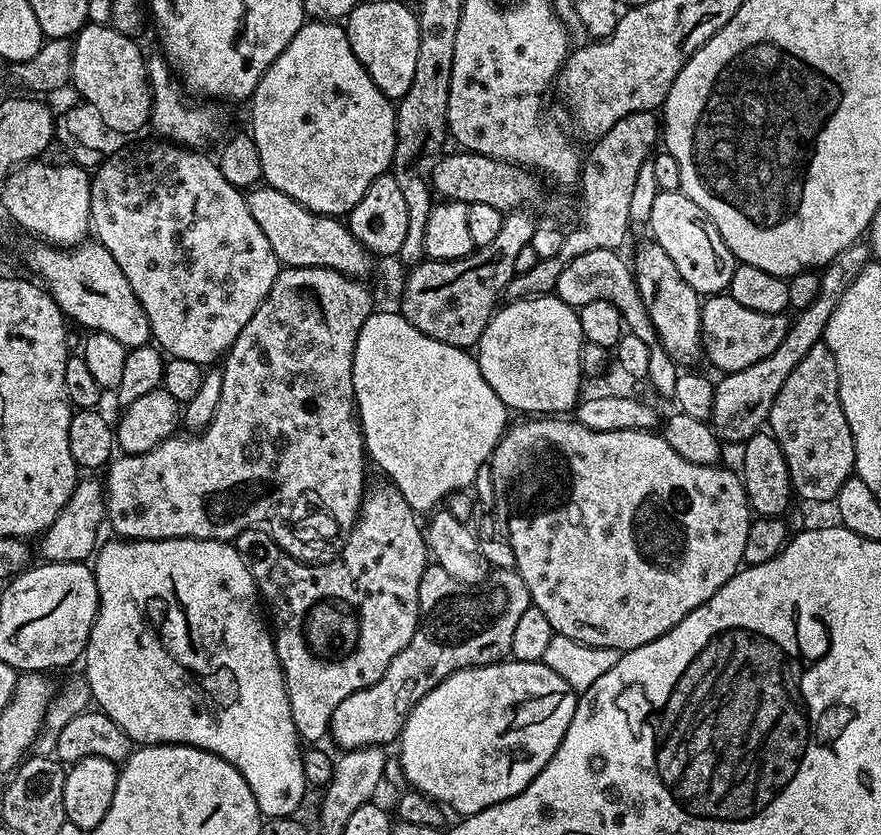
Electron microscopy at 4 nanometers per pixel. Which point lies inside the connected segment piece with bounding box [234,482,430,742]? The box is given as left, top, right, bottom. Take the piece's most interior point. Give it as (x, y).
(338, 625)

